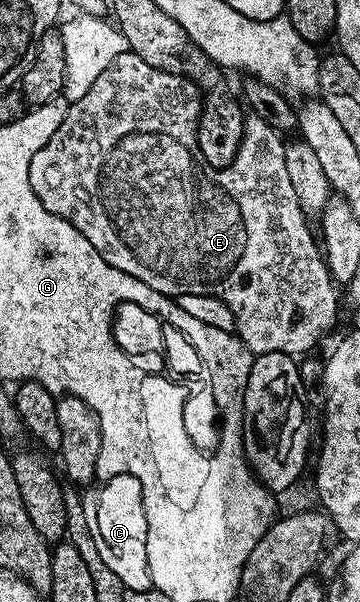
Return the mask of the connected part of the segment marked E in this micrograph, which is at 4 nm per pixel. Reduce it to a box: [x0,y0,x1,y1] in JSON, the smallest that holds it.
[30,51,336,355]

